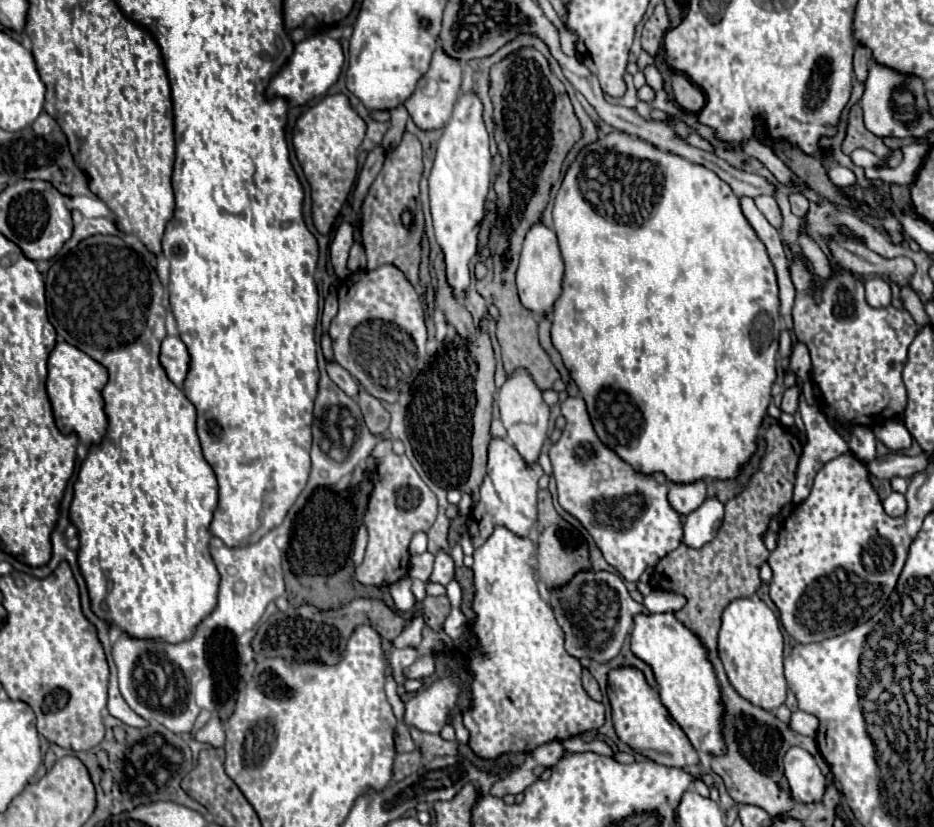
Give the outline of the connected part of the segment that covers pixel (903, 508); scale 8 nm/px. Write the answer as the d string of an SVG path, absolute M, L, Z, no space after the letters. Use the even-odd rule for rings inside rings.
M893 492L885 502L883 502L883 508L889 516L903 516L907 512L907 500L903 494L899 492Z

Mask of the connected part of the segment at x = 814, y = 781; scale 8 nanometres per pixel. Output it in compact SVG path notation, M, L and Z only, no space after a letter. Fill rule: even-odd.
M793 746L785 754L785 778L789 782L791 800L793 802L821 802L825 794L825 776L821 774L815 758L803 750Z

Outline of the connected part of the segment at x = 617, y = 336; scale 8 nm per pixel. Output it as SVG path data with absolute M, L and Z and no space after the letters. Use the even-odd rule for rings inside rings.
M613 132L579 152L557 192L553 222L565 262L565 276L563 292L553 310L551 338L587 404L587 412L599 440L609 450L617 452L617 456L621 456L621 460L625 460L635 472L647 476L659 472L665 474L667 482L671 484L693 484L693 480L709 478L735 480L757 452L759 430L771 402L771 386L777 378L775 356L779 350L781 316L773 264L765 252L765 246L745 220L739 198L733 194L731 186L725 184L715 172L691 164L677 154L663 152L649 142L631 138L629 134Z

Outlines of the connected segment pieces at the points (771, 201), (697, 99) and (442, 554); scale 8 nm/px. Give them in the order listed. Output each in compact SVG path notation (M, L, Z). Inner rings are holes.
M759 196L759 198L755 198L755 204L757 204L757 208L765 214L765 218L767 218L775 228L779 228L779 224L781 224L781 210L779 210L775 198L773 198L773 196Z
M673 74L673 92L677 104L687 112L699 112L705 106L705 96L701 88L691 84L685 74Z
M439 550L435 554L435 566L433 566L431 582L439 582L439 584L447 586L451 580L453 580L453 558L449 552Z

